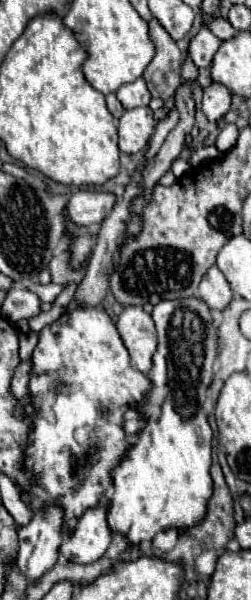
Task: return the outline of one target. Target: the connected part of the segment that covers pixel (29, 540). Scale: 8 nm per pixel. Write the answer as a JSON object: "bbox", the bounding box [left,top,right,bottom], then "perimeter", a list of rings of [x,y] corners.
{"bbox":[17,503,65,581],"perimeter":[[[51,503],[39,509],[27,527],[17,529],[17,565],[27,579],[37,581],[55,565],[59,557],[59,545],[65,535],[63,517],[63,509],[57,503]]]}

